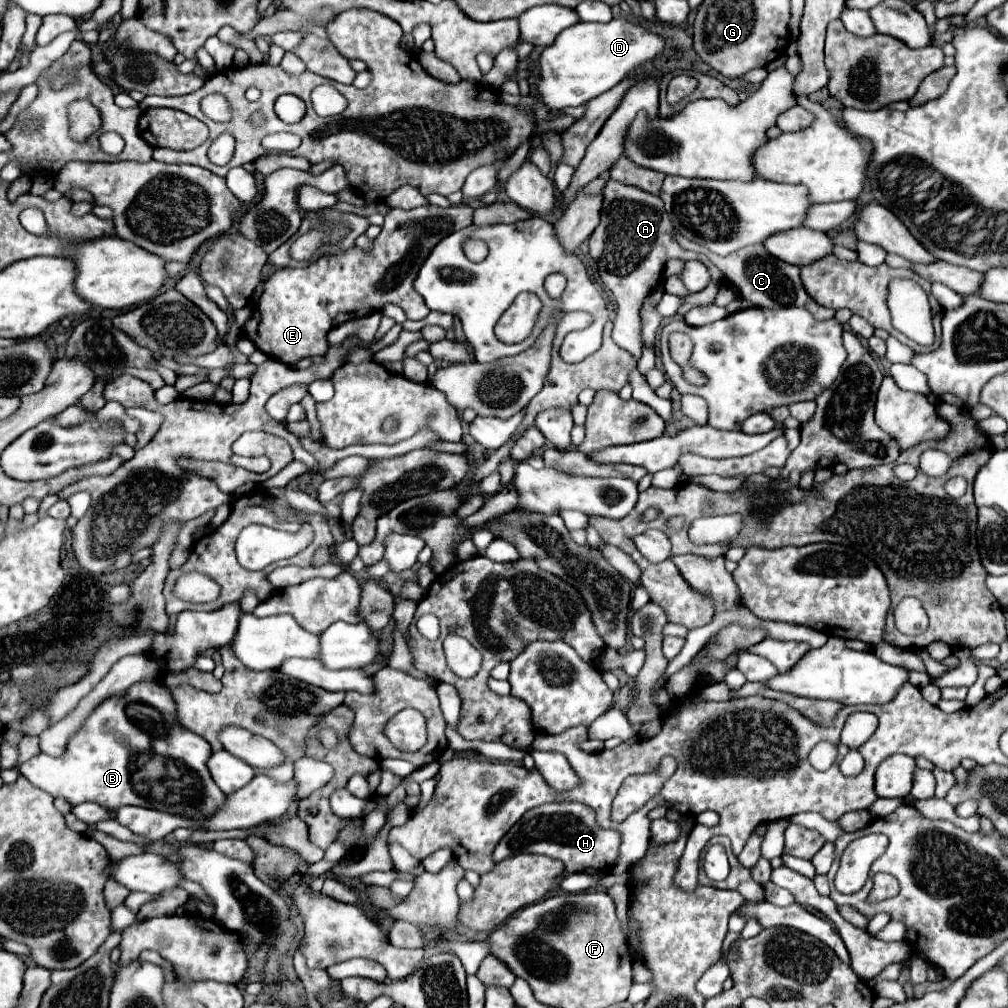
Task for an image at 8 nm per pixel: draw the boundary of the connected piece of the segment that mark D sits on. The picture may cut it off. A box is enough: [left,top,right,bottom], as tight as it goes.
[535,17,663,111]

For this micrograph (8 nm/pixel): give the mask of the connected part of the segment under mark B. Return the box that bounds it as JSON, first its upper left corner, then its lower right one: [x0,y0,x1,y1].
[21,679,225,817]

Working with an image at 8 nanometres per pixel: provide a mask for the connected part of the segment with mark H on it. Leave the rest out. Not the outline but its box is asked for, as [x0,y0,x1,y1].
[493,803,619,871]

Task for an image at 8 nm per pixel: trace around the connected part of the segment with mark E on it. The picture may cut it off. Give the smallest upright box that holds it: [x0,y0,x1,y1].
[243,205,473,365]

